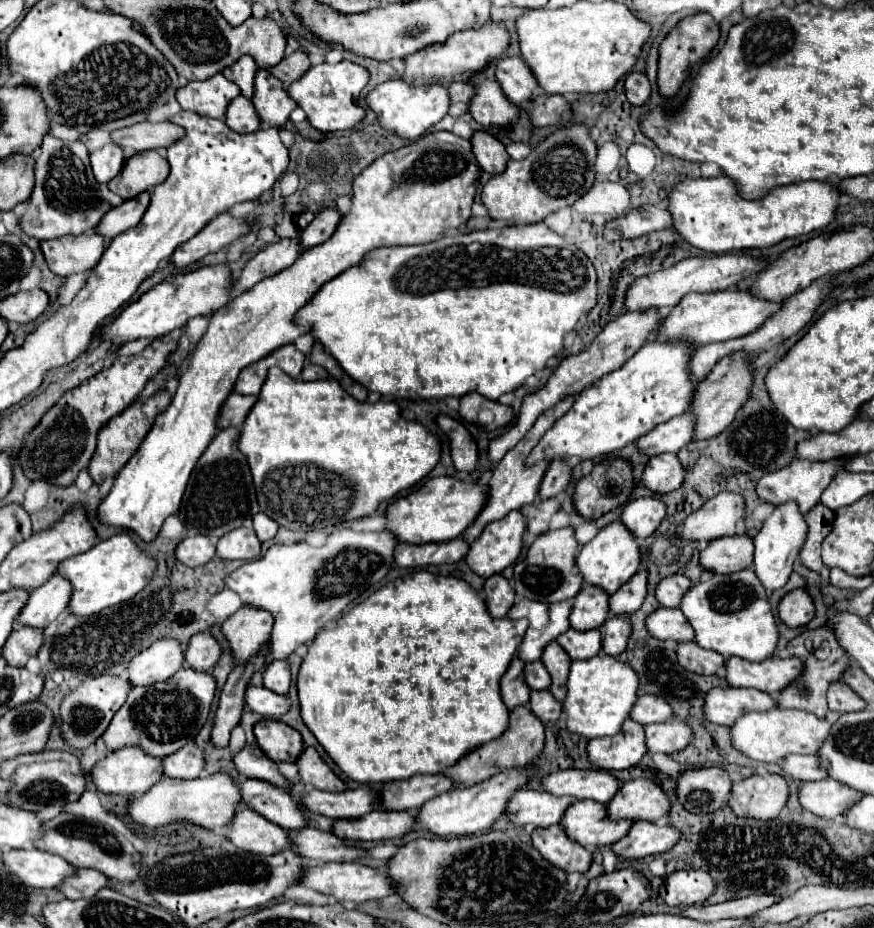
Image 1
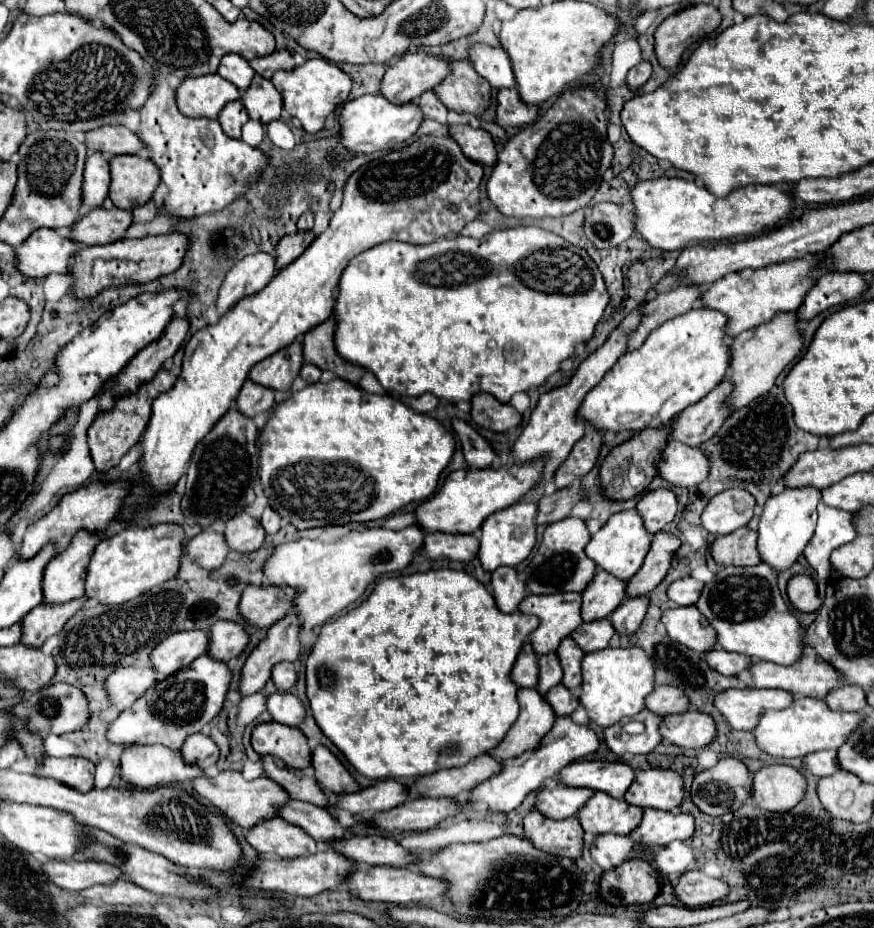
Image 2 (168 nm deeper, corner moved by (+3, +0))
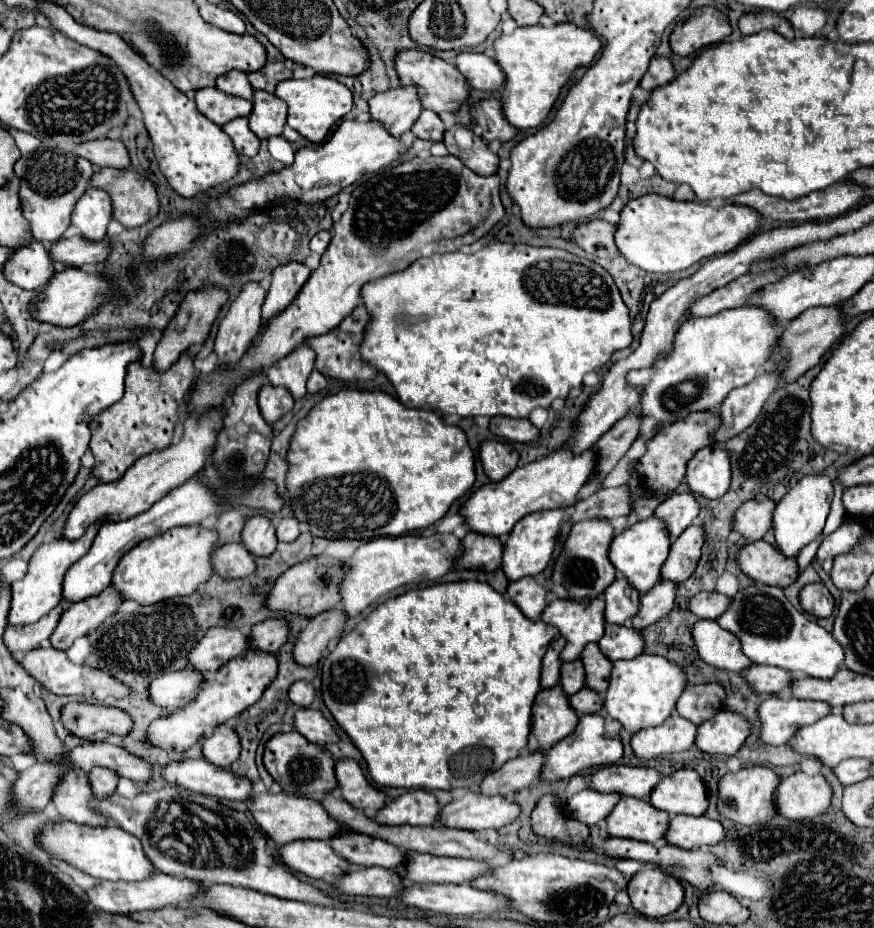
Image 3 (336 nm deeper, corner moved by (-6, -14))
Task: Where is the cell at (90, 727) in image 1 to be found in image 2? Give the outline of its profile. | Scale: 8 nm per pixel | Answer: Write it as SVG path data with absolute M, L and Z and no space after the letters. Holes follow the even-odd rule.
M126 666L126 668L114 670L104 680L104 690L110 698L112 708L122 712L128 706L132 706L136 698L140 698L140 694L144 694L154 682L156 682L156 674L152 668Z

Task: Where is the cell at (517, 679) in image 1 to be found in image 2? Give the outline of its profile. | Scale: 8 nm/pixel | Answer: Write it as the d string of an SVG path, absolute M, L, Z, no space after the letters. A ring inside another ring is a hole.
M524 642L516 664L512 668L512 682L518 688L536 688L538 682L538 664L536 664L538 656L532 652L532 646L528 642Z

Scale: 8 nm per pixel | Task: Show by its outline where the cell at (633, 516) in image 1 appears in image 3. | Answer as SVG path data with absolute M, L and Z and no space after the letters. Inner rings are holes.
M691 492L673 494L657 506L655 516L665 520L671 538L677 538L689 524L693 524L697 520L699 504Z

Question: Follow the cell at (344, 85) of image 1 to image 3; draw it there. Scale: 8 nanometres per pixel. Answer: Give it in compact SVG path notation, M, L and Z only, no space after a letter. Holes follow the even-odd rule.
M311 76L311 78L303 78L303 80L285 80L281 84L277 84L275 94L287 102L289 106L289 116L287 116L287 124L297 130L301 136L305 136L309 142L323 142L331 130L331 126L335 122L339 122L343 116L347 116L347 112L353 106L353 98L349 88L345 88L341 82L327 78L327 76Z

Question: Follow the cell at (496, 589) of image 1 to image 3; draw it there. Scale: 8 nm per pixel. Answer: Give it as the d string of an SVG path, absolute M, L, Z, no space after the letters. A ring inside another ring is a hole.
M521 578L517 582L511 582L507 594L531 620L537 620L547 606L547 588L541 586L535 578Z

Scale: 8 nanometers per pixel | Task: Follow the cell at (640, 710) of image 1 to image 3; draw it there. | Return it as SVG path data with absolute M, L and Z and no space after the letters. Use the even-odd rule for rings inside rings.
M713 682L713 684L695 684L687 686L685 692L677 700L677 714L685 716L687 720L701 724L709 718L713 718L725 702L725 690Z

